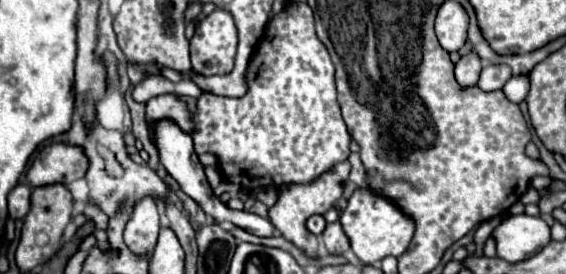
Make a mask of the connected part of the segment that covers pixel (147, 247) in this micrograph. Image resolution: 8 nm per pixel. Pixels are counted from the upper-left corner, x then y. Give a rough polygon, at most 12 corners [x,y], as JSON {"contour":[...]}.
{"contour":[[143,198],[125,226],[125,244],[149,254],[159,234],[159,208]]}

